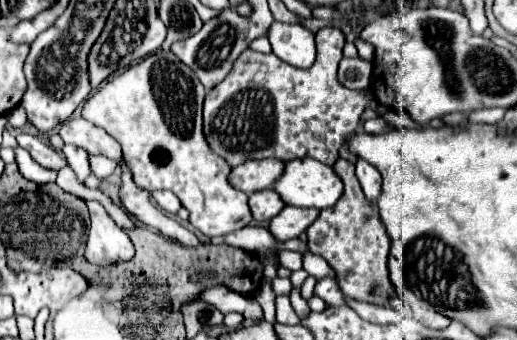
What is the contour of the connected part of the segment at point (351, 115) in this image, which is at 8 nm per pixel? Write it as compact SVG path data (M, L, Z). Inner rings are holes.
M322 28L316 34L318 58L312 68L294 68L282 62L274 54L260 54L254 50L242 52L230 76L220 82L214 90L206 94L204 100L204 134L210 142L210 148L226 158L230 166L238 166L250 158L278 158L290 162L296 158L314 158L332 166L338 160L338 150L342 138L352 134L360 122L360 116L366 108L366 98L358 90L350 90L338 82L338 64L342 60L342 42L344 32L340 28Z

